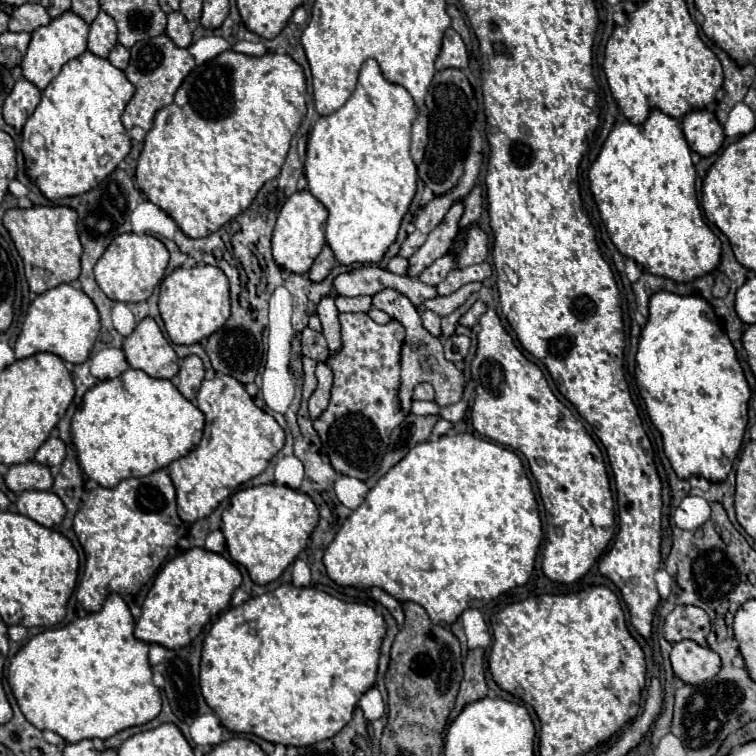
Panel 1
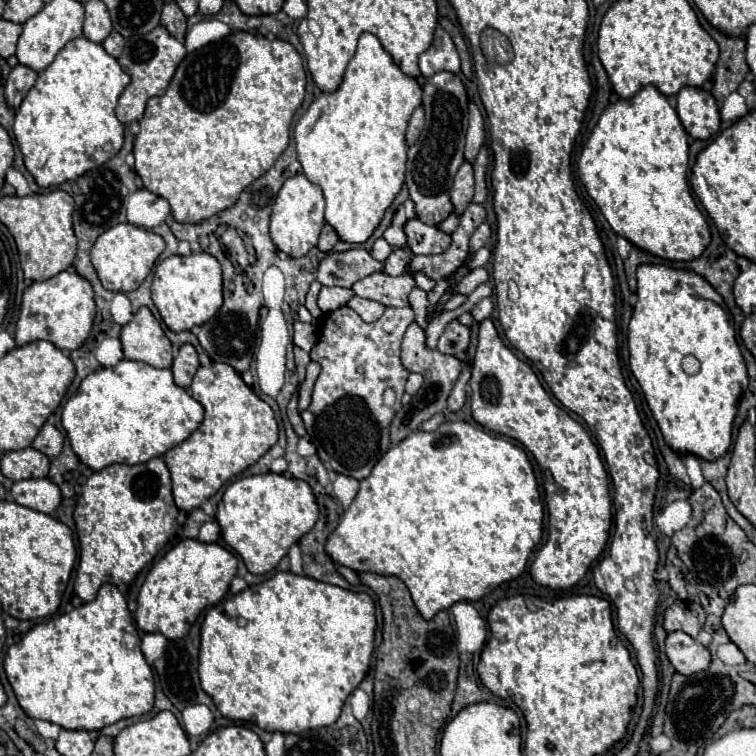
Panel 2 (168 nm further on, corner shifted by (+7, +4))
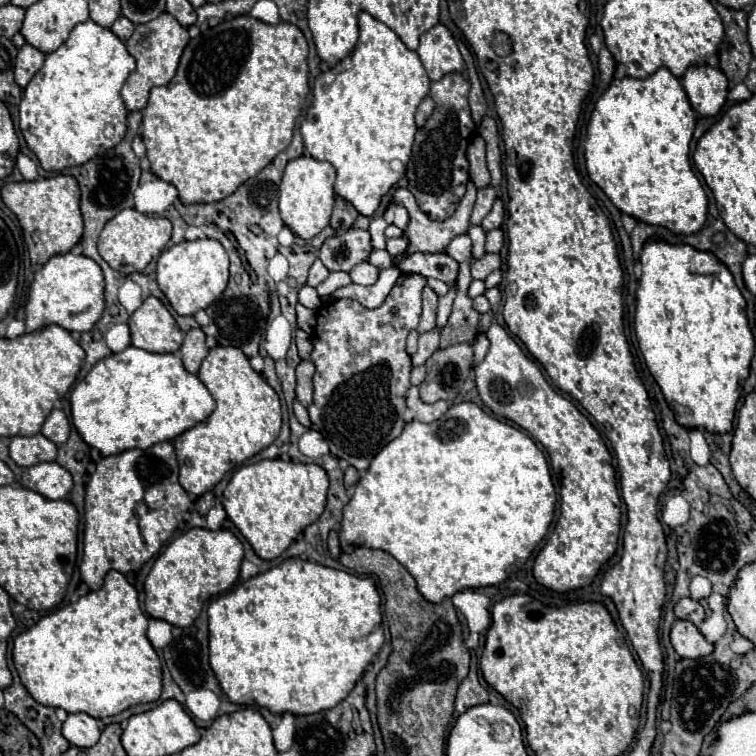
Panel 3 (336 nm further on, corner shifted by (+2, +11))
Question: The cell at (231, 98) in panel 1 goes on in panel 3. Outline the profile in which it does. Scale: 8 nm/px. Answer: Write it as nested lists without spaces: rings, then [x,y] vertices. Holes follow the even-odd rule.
[[[236,16],[236,18],[224,20],[222,24],[218,24],[214,28],[208,28],[198,38],[190,40],[184,54],[182,54],[182,58],[180,58],[178,72],[172,78],[172,82],[168,86],[152,88],[148,106],[142,110],[142,114],[144,114],[142,140],[146,144],[146,158],[150,160],[152,174],[156,174],[158,178],[162,178],[162,180],[170,182],[172,186],[176,186],[178,198],[182,200],[182,204],[212,204],[212,202],[224,200],[226,196],[234,194],[240,184],[254,178],[262,168],[266,168],[266,164],[270,164],[274,160],[274,156],[278,152],[282,152],[290,144],[296,118],[298,118],[298,114],[300,114],[300,110],[302,110],[302,106],[306,102],[306,94],[310,90],[306,56],[308,56],[306,38],[294,24],[280,22],[280,24],[272,26],[272,24],[264,24],[264,22],[260,22],[260,20],[252,18],[252,16]]]

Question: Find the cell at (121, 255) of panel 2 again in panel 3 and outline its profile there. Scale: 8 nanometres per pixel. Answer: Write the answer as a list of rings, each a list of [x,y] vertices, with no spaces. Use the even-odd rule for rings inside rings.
[[[122,210],[112,220],[106,222],[104,230],[98,238],[98,252],[108,262],[108,266],[124,276],[142,272],[154,258],[160,256],[160,252],[166,248],[172,234],[172,224],[166,218],[160,216],[146,216],[138,210]]]

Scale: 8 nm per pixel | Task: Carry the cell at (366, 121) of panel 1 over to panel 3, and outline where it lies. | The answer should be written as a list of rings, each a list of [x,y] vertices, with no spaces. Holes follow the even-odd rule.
[[[362,12],[358,16],[358,26],[360,26],[360,38],[354,52],[340,64],[336,64],[328,72],[322,72],[316,78],[312,90],[312,106],[306,110],[306,118],[302,122],[300,132],[308,154],[316,160],[330,162],[336,168],[336,184],[334,184],[336,196],[350,202],[358,214],[372,216],[380,206],[382,196],[406,172],[406,164],[410,160],[412,142],[416,134],[414,112],[420,100],[426,98],[430,90],[430,78],[418,54],[408,50],[396,36],[396,32],[392,32],[380,20]]]

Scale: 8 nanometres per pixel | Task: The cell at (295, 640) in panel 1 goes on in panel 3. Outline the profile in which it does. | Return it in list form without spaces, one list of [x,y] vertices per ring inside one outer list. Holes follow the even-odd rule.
[[[288,558],[280,566],[266,570],[266,572],[262,572],[262,574],[250,578],[250,580],[244,580],[238,586],[234,586],[230,592],[218,596],[208,606],[208,618],[210,618],[210,648],[208,648],[210,650],[210,666],[214,668],[214,674],[220,682],[220,686],[224,686],[224,694],[228,696],[228,700],[232,704],[260,706],[260,708],[268,708],[272,714],[290,712],[294,716],[306,716],[306,714],[314,714],[314,712],[334,708],[336,704],[340,704],[350,694],[350,690],[360,680],[366,666],[374,660],[374,656],[380,652],[380,648],[384,644],[380,596],[378,596],[374,580],[350,576],[348,572],[334,570],[334,568],[328,568],[328,566],[322,566],[322,564],[316,564],[316,562],[308,562],[308,560],[300,560],[300,558]]]

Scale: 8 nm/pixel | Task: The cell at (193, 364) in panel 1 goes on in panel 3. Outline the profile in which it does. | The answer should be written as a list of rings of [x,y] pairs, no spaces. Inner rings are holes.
[[[192,328],[184,334],[184,342],[182,342],[182,348],[180,348],[180,358],[182,358],[182,364],[184,368],[190,372],[190,374],[196,374],[202,360],[206,358],[208,354],[208,348],[204,344],[206,336],[200,328]]]

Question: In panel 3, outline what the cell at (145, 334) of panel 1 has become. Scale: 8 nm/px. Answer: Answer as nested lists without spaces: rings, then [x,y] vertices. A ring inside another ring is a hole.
[[[154,296],[146,298],[142,306],[130,316],[132,346],[156,354],[178,352],[184,340],[182,330],[174,322],[168,308]]]

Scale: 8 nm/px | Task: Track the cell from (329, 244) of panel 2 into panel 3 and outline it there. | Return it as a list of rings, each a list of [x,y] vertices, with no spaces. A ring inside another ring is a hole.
[[[336,198],[336,204],[334,204],[334,212],[332,212],[332,218],[330,218],[330,226],[336,230],[336,232],[346,232],[352,228],[354,220],[358,218],[358,212],[342,198]]]

